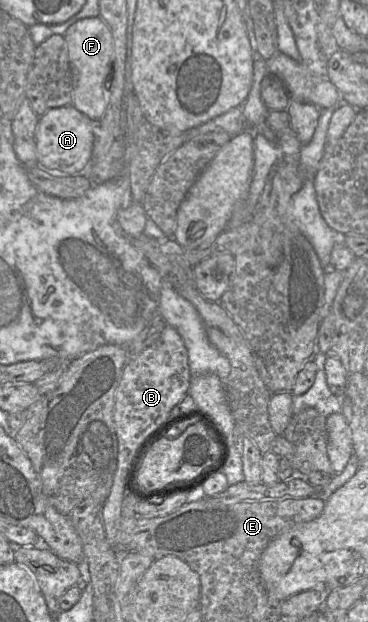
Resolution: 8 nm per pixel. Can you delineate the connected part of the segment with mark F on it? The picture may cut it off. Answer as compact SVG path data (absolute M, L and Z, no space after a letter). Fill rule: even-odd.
M88 17L72 24L63 35L67 45L73 78L72 105L92 121L104 114L114 63L113 37L107 24L98 17Z

